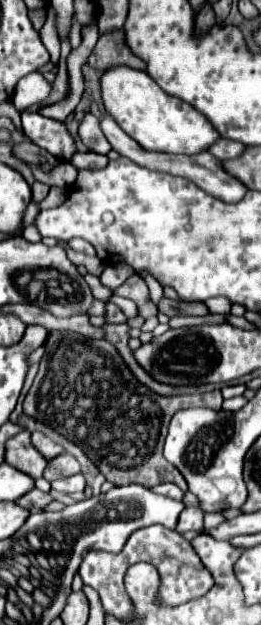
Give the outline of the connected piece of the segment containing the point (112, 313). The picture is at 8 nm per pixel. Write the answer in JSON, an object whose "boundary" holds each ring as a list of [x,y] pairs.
{"boundary":[[[106,303],[106,313],[104,313],[106,323],[126,323],[126,315],[122,313],[122,309],[114,303]]]}

